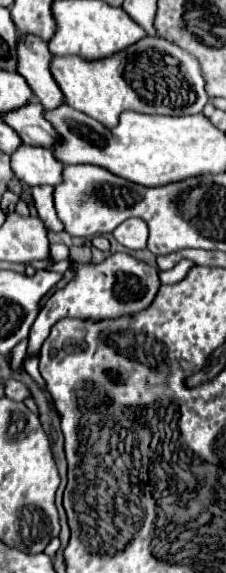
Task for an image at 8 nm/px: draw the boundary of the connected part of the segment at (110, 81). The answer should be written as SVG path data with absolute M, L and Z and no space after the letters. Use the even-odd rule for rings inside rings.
M145 36L135 46L129 46L127 50L99 62L83 62L81 58L55 56L51 62L51 74L63 90L65 102L71 108L89 114L105 128L115 128L119 122L119 114L125 110L141 114L185 116L199 114L209 102L197 58L165 38ZM131 80L135 80L135 88Z

